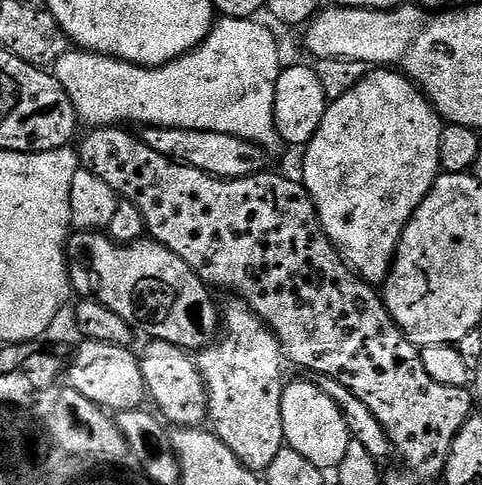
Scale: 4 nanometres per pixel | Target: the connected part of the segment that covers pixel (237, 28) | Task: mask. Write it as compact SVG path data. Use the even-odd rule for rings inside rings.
M220 17L196 50L164 66L134 66L132 62L123 62L109 54L71 48L65 56L61 56L61 60L55 62L53 73L73 100L73 108L79 113L80 123L87 125L88 122L88 127L136 122L139 128L189 128L221 132L257 142L264 148L272 148L281 142L275 127L275 97L280 69L279 42L269 27L262 26L255 18Z

